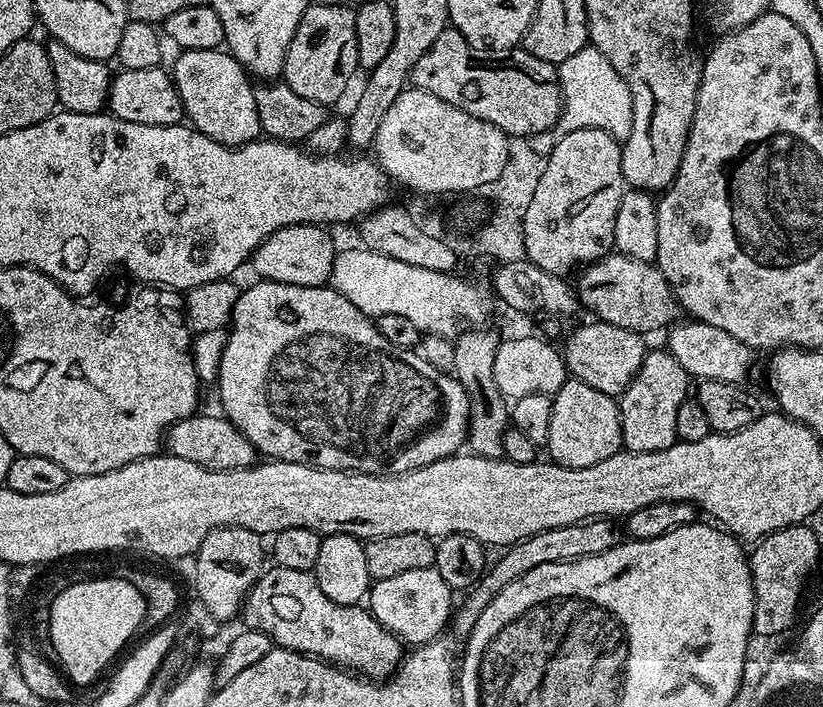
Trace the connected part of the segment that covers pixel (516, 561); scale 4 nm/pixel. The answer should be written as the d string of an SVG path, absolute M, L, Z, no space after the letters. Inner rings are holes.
M601 518L598 520L584 520L581 524L571 524L570 526L554 526L554 530L542 530L542 534L527 536L524 540L519 540L516 544L509 544L503 549L500 557L495 557L494 563L480 577L480 583L475 585L467 593L464 605L455 609L454 615L450 621L451 627L456 627L456 632L460 638L467 637L472 631L474 622L478 622L478 616L492 597L505 588L514 578L534 570L534 566L539 564L549 564L550 562L562 562L563 560L577 560L583 556L593 556L602 554L622 542L622 528L620 528L615 519ZM621 532L621 536L620 536Z

